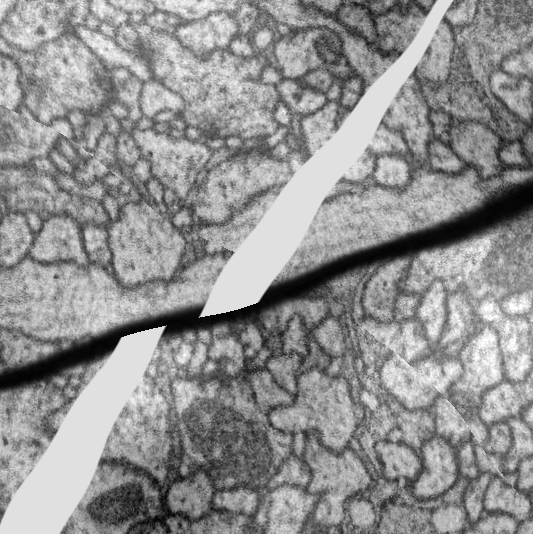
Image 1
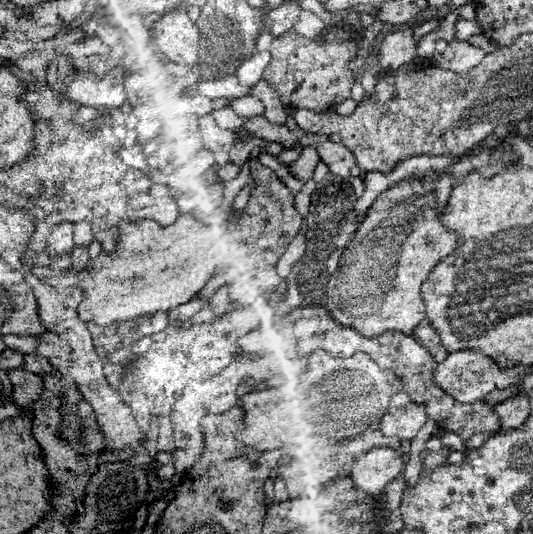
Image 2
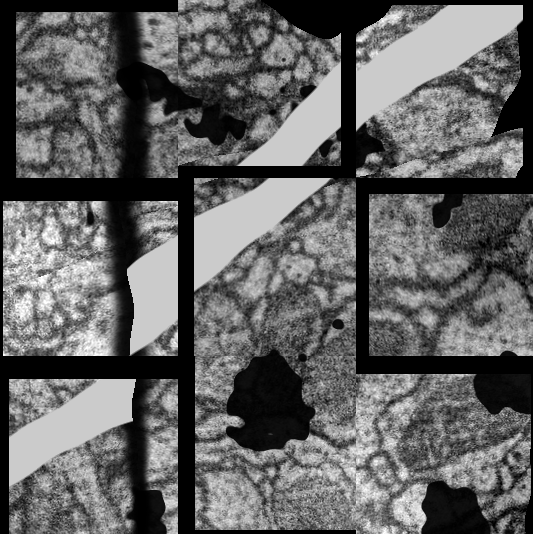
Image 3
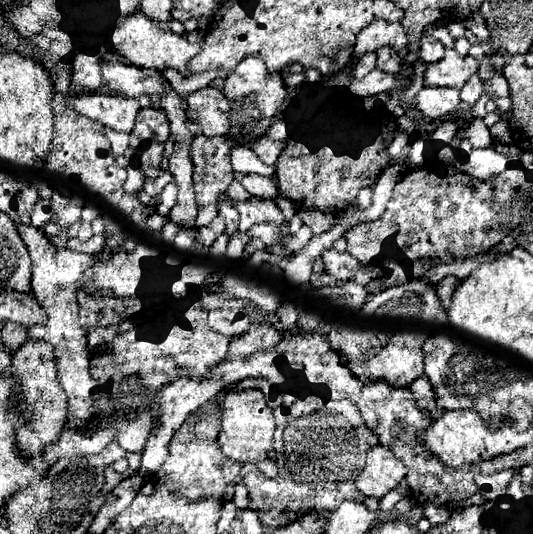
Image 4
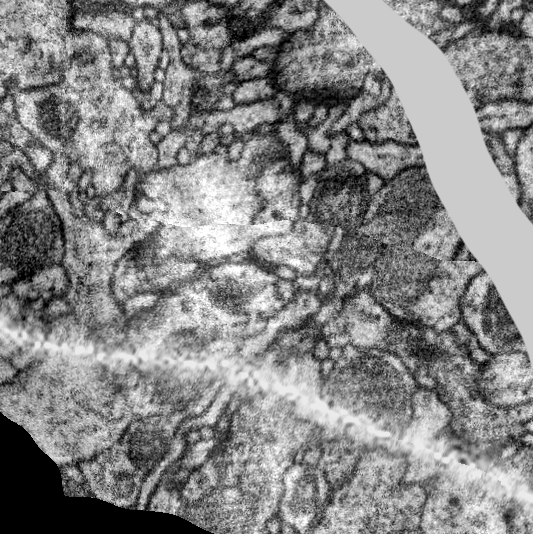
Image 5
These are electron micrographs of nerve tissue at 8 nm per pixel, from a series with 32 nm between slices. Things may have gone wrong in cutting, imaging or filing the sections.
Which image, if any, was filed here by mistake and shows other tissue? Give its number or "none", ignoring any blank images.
1

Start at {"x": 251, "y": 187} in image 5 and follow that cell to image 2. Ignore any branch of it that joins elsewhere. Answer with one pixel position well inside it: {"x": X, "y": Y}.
{"x": 156, "y": 268}

